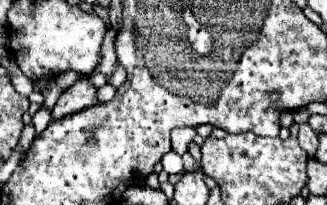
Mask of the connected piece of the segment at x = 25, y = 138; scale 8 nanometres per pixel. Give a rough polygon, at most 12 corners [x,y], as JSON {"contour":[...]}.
{"contour":[[25,124],[19,146],[23,154],[29,150],[31,142],[35,140],[33,124]]}

